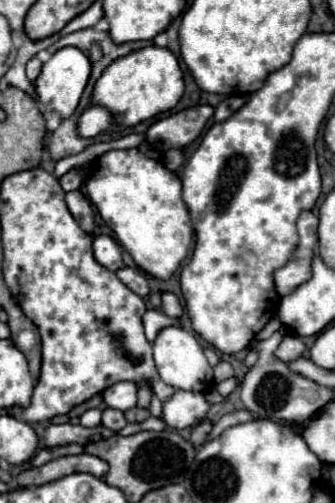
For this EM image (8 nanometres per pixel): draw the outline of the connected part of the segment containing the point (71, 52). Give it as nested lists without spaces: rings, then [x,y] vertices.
[[[64,47],[60,51],[56,51],[50,57],[50,61],[44,63],[38,79],[34,81],[36,97],[46,109],[56,111],[62,119],[68,119],[78,107],[80,95],[82,95],[82,91],[84,91],[84,87],[88,83],[88,75],[90,75],[90,61],[86,61],[86,55],[80,49]]]

